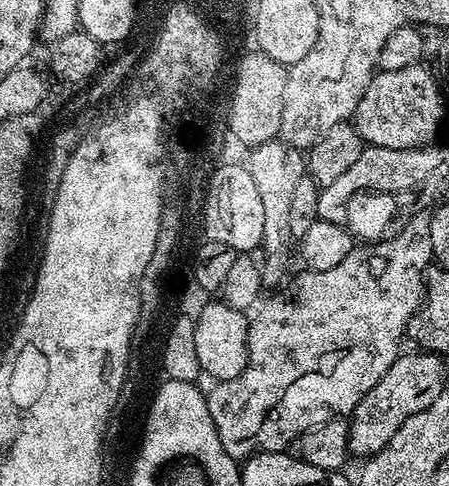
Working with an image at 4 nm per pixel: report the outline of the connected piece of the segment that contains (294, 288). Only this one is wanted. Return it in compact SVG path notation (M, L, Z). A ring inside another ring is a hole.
M415 212L405 224L403 231L393 240L372 241L360 245L329 272L304 269L290 279L289 284L275 294L267 303L262 303L263 311L250 319L247 327L247 367L228 382L215 382L212 390L206 391L209 416L217 428L217 436L224 448L233 448L241 440L247 440L257 428L269 420L271 412L277 408L277 396L281 390L301 374L301 360L327 360L327 372L333 374L331 388L339 390L337 400L329 406L339 408L335 418L350 415L359 401L389 372L401 353L399 345L405 342L407 326L412 316L419 313L425 301L425 275L432 265L431 241L429 240L430 213Z

